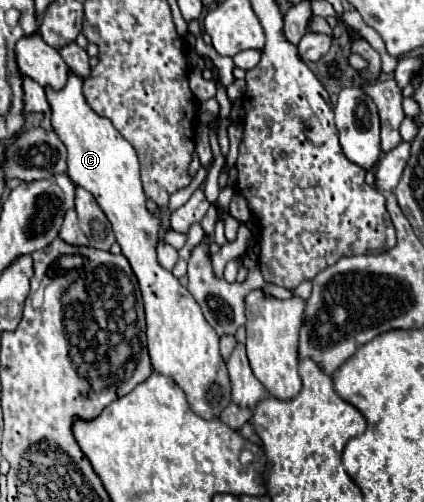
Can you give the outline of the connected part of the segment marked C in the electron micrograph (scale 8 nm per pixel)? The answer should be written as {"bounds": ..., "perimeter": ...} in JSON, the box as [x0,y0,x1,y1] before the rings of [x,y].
{"bounds":[47,75,231,419],"perimeter":[[[69,75],[67,85],[61,91],[47,89],[47,101],[51,105],[51,123],[59,139],[65,143],[69,159],[67,175],[71,181],[87,189],[107,219],[111,221],[117,243],[123,255],[131,263],[131,269],[139,281],[145,315],[147,315],[147,349],[151,365],[157,373],[171,377],[187,395],[189,407],[203,419],[215,419],[231,403],[231,383],[225,359],[219,351],[219,335],[205,323],[201,307],[189,289],[183,287],[171,271],[165,271],[157,263],[157,241],[161,231],[161,219],[145,207],[145,193],[139,179],[139,161],[135,149],[121,137],[113,123],[99,117],[83,97],[83,81],[77,75]]]}

